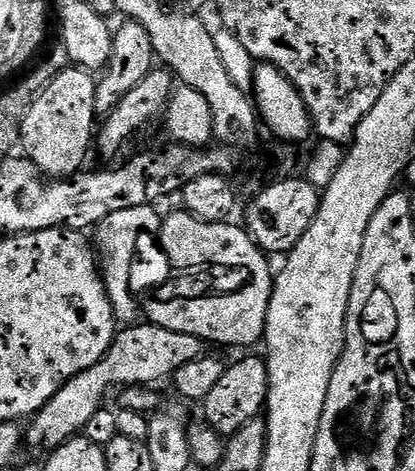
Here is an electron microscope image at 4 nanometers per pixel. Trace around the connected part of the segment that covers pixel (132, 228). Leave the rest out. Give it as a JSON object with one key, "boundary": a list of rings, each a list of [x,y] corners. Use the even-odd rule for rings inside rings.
{"boundary":[[[148,204],[110,213],[94,230],[94,247],[102,282],[108,292],[109,302],[113,306],[114,317],[122,324],[133,323],[137,319],[135,316],[140,312],[139,301],[130,288],[130,266],[136,240],[146,232],[157,235],[162,229],[163,215],[158,214],[156,209],[158,208],[155,205]]]}

